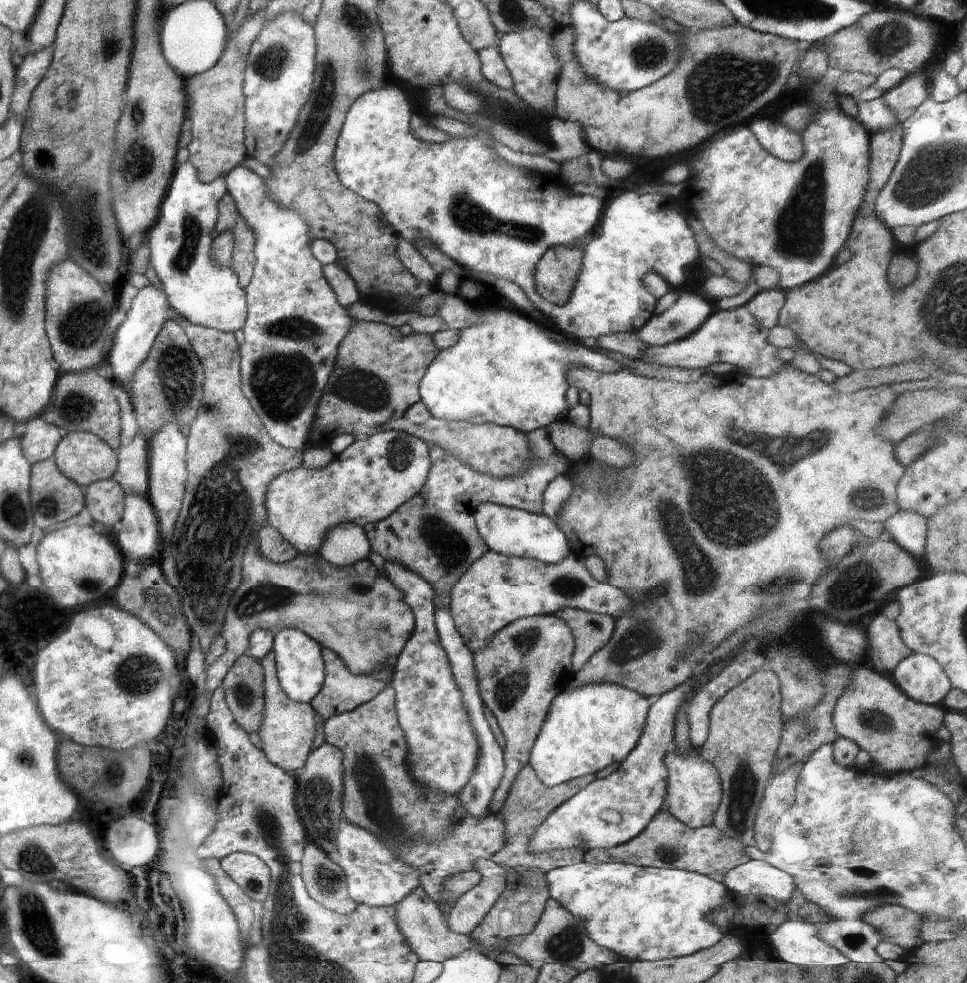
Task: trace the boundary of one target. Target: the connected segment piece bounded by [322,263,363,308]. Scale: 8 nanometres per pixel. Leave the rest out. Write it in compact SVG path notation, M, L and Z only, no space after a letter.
M340 263L323 265L322 272L324 272L324 278L328 280L328 286L332 288L334 296L338 298L339 306L348 308L363 298L356 282Z

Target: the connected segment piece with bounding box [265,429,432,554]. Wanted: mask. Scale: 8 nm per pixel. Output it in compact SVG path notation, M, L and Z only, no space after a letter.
M382 429L373 435L355 439L349 447L336 449L335 457L325 468L306 470L302 465L296 470L282 472L269 484L265 500L266 523L276 528L282 538L296 548L298 553L319 554L320 542L324 542L328 530L344 522L352 522L362 528L366 524L376 524L418 495L428 480L428 470L432 468L428 445L428 442L412 434Z

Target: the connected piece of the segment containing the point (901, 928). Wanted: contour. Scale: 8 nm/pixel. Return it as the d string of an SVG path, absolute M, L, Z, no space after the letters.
M886 904L886 906L880 906L872 912L868 912L868 915L864 916L864 920L877 932L884 935L883 941L889 941L890 938L903 932L918 930L922 916L904 906Z

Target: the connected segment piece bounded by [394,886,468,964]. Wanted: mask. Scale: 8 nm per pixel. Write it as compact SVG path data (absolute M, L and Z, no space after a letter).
M416 886L394 908L396 908L396 914L394 914L396 926L404 934L408 948L412 948L412 952L415 952L420 960L432 960L441 964L450 956L456 956L456 954L468 950L468 936L456 934L454 930L450 930L442 910L421 886Z

